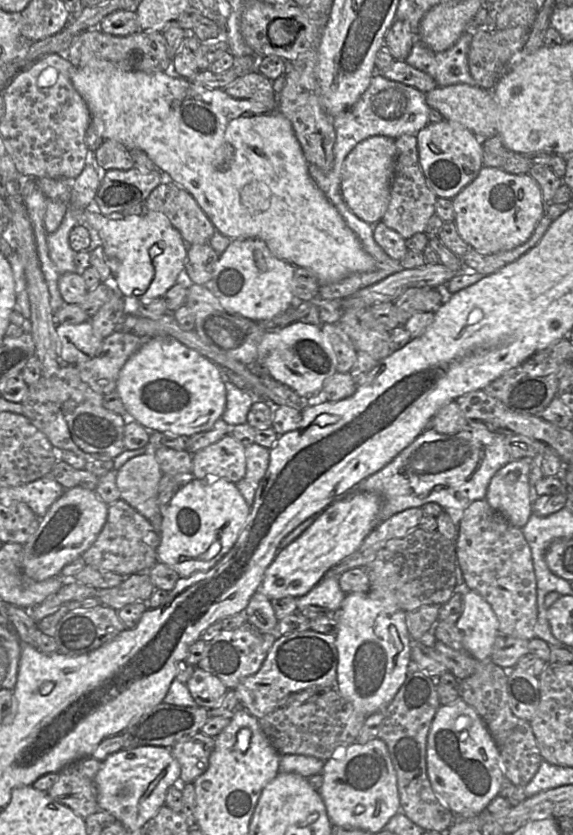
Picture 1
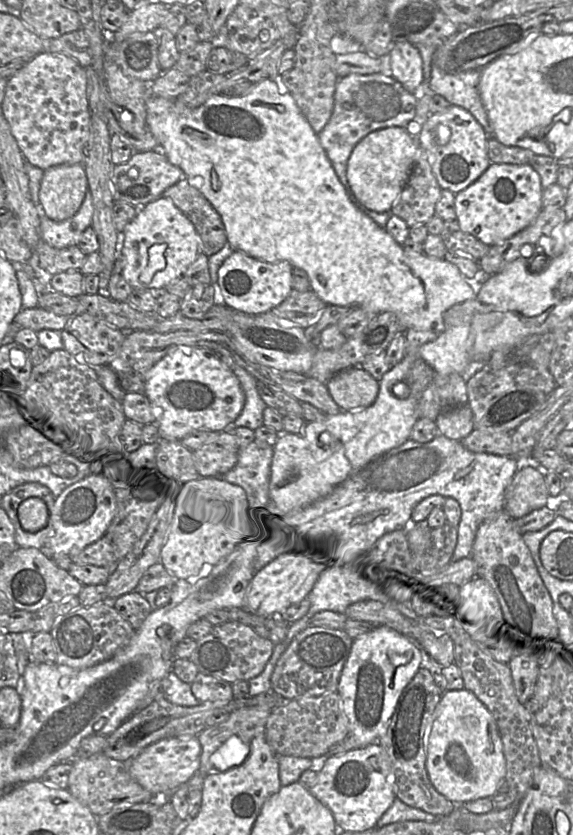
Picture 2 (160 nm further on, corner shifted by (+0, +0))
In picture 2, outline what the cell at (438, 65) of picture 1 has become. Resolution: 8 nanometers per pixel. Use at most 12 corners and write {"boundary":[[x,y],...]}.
{"boundary":[[432,64],[429,87],[470,112],[492,136],[480,70],[448,74]]}

